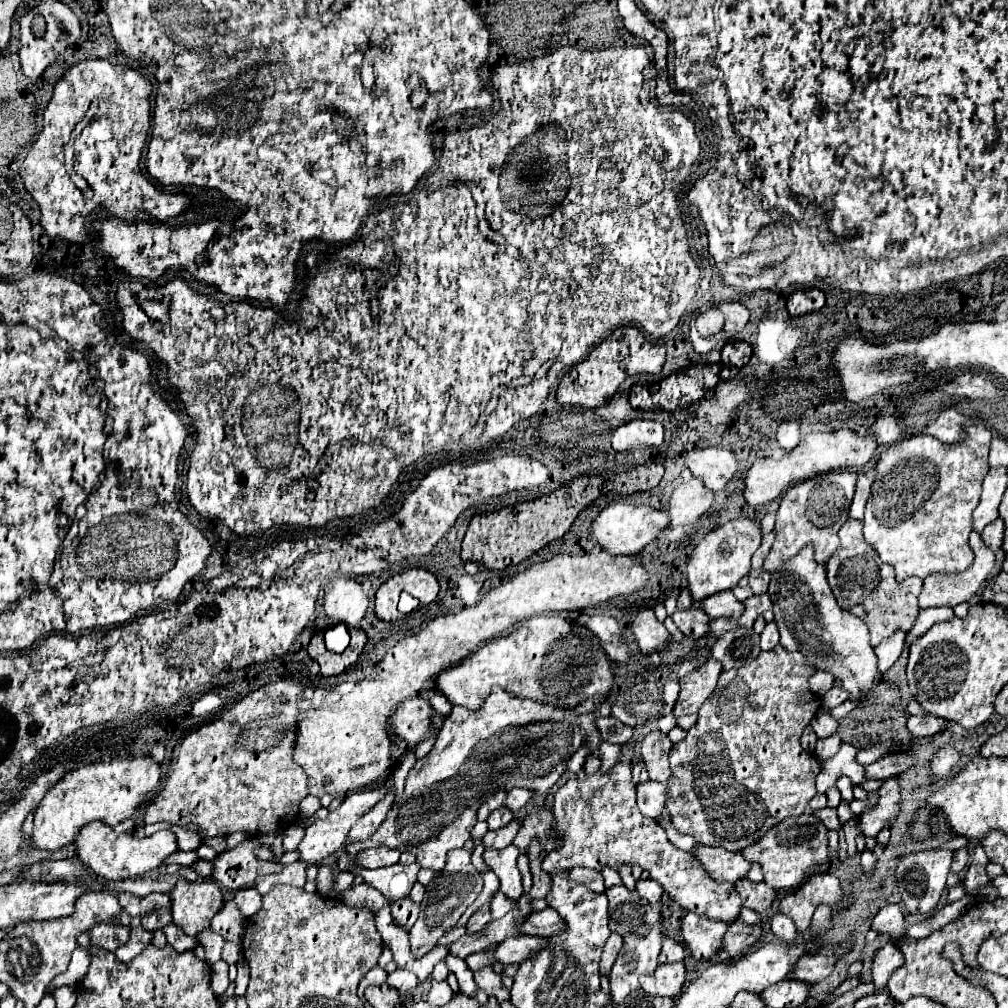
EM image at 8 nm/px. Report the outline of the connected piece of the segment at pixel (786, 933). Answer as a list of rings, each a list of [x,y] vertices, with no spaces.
[[[775,914],[771,918],[771,930],[773,934],[779,938],[779,940],[789,940],[789,942],[795,942],[797,938],[797,928],[793,924],[793,920],[785,914]]]

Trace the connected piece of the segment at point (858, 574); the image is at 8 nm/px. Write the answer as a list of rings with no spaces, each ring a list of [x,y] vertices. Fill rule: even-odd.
[[[849,518],[839,530],[839,540],[841,540],[839,548],[825,564],[829,586],[833,590],[835,600],[839,602],[839,606],[843,610],[849,610],[851,614],[857,614],[857,618],[861,618],[869,626],[873,648],[897,630],[909,632],[919,614],[917,598],[921,594],[923,580],[907,578],[901,584],[895,582],[893,566],[883,562],[877,556],[877,550],[865,542],[863,522],[859,522],[859,520]]]

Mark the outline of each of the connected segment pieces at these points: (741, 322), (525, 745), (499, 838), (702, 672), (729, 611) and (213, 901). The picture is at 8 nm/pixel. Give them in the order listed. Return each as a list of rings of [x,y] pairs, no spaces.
[[[740,302],[722,303],[717,308],[726,316],[729,324],[733,325],[735,332],[742,330],[749,321],[750,311]]]
[[[497,686],[497,696],[489,696],[477,710],[453,708],[443,720],[433,750],[415,762],[403,794],[387,812],[383,824],[373,836],[361,842],[345,844],[349,856],[375,846],[413,852],[423,868],[441,870],[447,862],[447,852],[463,848],[471,838],[477,822],[477,808],[485,802],[493,788],[529,788],[545,794],[565,772],[567,760],[583,744],[577,716],[591,714],[605,696],[591,696],[575,708],[539,704],[535,700],[517,698]]]
[[[515,818],[515,820],[511,820],[505,828],[501,828],[501,830],[495,830],[495,832],[489,830],[489,832],[483,836],[485,848],[497,848],[497,850],[507,848],[507,846],[513,842],[513,836],[517,834],[517,828],[519,828],[519,820]]]
[[[707,658],[699,668],[691,670],[681,678],[681,692],[677,698],[677,704],[673,708],[675,716],[685,716],[685,714],[697,714],[703,700],[713,694],[717,688],[717,678],[721,672],[721,662]]]
[[[727,590],[727,592],[717,592],[713,596],[707,596],[705,600],[699,602],[699,608],[705,610],[709,618],[719,618],[719,616],[735,618],[741,614],[743,604],[733,596],[731,590]]]
[[[179,880],[171,890],[173,924],[187,936],[209,928],[211,918],[223,908],[223,894],[213,880]]]

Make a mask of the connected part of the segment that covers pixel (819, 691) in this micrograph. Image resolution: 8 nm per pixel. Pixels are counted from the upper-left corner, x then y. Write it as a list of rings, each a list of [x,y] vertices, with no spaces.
[[[817,670],[817,672],[813,674],[813,678],[811,678],[811,688],[813,688],[813,692],[821,698],[827,690],[833,688],[833,676],[831,676],[829,672]]]

